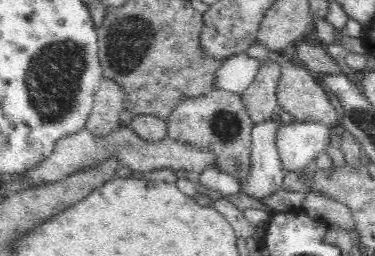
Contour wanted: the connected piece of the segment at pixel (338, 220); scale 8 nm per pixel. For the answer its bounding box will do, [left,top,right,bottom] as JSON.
[302,191,356,233]

